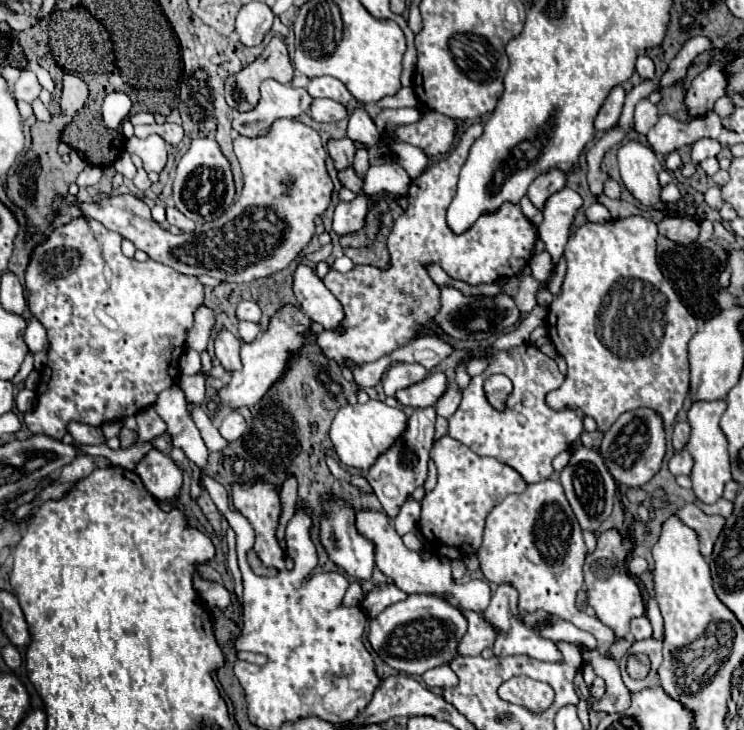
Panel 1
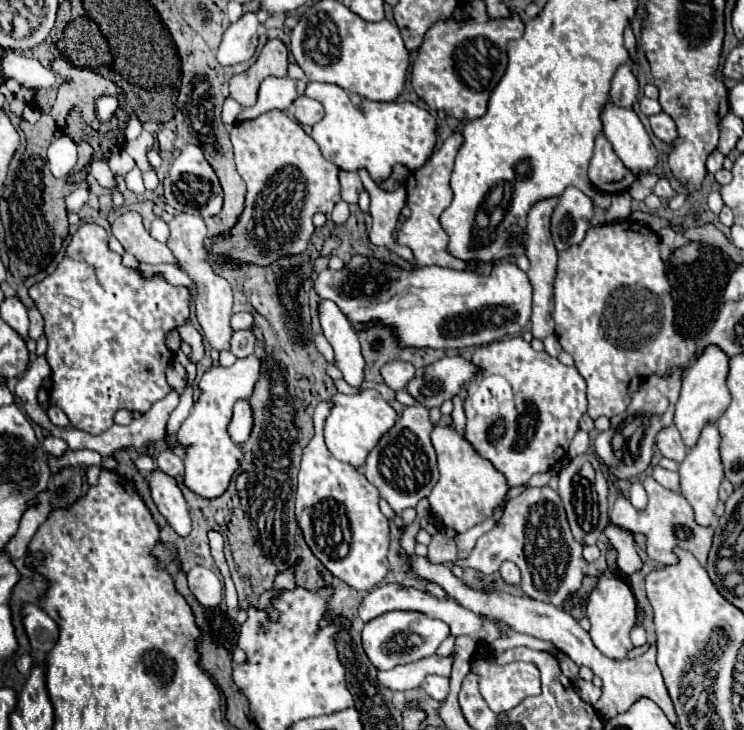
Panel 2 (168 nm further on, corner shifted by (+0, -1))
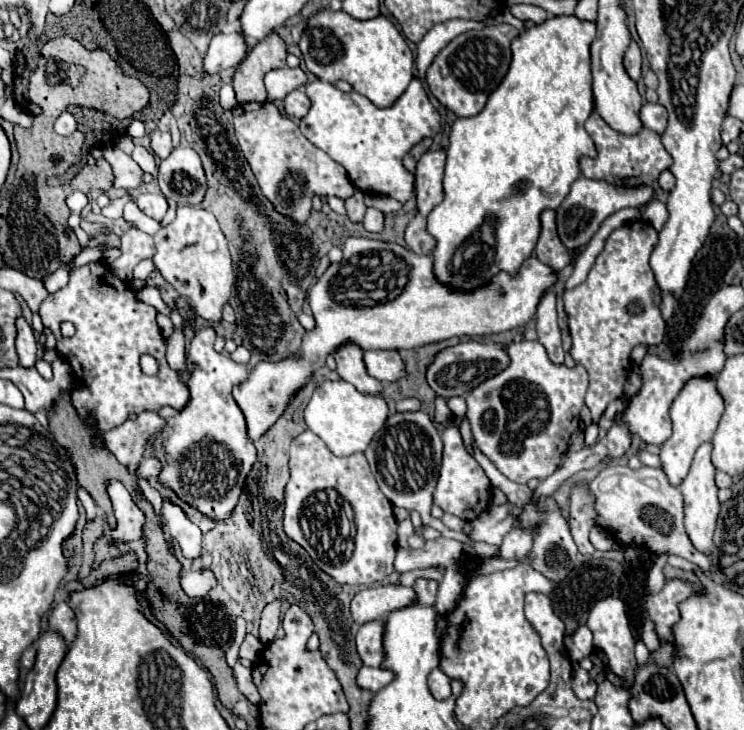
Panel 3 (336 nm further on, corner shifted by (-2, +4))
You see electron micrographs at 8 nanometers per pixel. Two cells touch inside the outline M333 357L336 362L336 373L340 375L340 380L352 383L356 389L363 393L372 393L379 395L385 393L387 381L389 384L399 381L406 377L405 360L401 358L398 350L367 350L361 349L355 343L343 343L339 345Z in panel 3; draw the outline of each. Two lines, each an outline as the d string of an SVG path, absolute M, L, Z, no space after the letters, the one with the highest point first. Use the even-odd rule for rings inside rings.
M343 343L337 347L333 357L337 361L336 373L340 375L340 380L352 383L356 389L363 393L372 393L372 395L385 393L386 390L383 389L386 388L386 385L367 373L363 356L364 349L355 343Z
M367 350L364 351L363 360L367 373L387 385L393 384L406 377L405 360L401 358L398 350Z

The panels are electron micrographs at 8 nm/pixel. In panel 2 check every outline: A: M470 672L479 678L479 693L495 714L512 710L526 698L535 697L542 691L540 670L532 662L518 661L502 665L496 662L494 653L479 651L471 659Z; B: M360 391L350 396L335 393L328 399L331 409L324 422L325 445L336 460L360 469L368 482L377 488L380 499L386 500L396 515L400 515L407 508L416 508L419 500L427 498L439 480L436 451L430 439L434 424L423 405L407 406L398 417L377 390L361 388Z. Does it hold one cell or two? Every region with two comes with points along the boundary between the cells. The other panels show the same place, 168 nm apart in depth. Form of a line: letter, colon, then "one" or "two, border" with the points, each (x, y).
A: one
B: two, border (397, 416), (394, 424), (368, 452), (360, 468)

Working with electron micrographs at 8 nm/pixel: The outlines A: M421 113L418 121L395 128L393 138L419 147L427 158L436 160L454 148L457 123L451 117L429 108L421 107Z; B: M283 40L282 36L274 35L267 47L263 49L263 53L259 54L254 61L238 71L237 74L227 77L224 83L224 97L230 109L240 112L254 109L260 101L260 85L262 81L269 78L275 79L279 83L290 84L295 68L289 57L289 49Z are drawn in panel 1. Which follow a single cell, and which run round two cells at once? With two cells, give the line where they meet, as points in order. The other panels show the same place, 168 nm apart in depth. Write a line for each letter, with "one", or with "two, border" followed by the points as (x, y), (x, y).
A: one
B: one

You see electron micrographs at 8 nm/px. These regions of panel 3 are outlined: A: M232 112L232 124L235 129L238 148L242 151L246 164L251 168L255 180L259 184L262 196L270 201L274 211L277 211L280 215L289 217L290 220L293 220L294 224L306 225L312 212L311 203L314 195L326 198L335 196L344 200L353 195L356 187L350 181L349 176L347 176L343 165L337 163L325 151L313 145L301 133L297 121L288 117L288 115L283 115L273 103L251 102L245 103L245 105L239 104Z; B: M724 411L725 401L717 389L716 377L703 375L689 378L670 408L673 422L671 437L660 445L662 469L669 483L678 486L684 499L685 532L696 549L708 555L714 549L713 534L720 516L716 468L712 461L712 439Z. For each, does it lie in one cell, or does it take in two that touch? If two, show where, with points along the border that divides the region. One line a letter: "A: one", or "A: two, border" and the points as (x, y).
A: one
B: two, border (711, 442), (705, 441), (696, 449), (688, 470), (678, 486)

